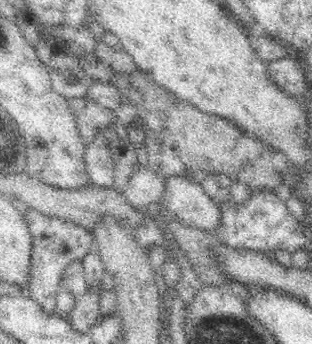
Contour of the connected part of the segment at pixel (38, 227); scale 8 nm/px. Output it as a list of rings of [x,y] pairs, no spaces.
[[[27,209],[24,218],[32,234],[28,284],[25,288],[42,310],[52,316],[56,313],[55,304],[64,270],[70,261],[80,261],[90,253],[93,234],[76,224],[45,216],[32,209]]]

